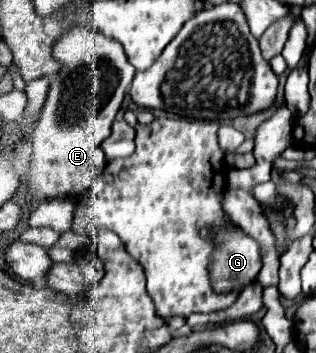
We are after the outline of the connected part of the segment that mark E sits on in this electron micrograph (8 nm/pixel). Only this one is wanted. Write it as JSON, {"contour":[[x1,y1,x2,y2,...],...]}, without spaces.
{"contour":[[72,28,66,32,54,44,54,58,62,62,62,70,50,84,46,104,30,140,28,192,38,200,78,196,90,188,102,168,100,164,104,164,102,142,108,138,112,120,136,74,122,46,90,28]]}

